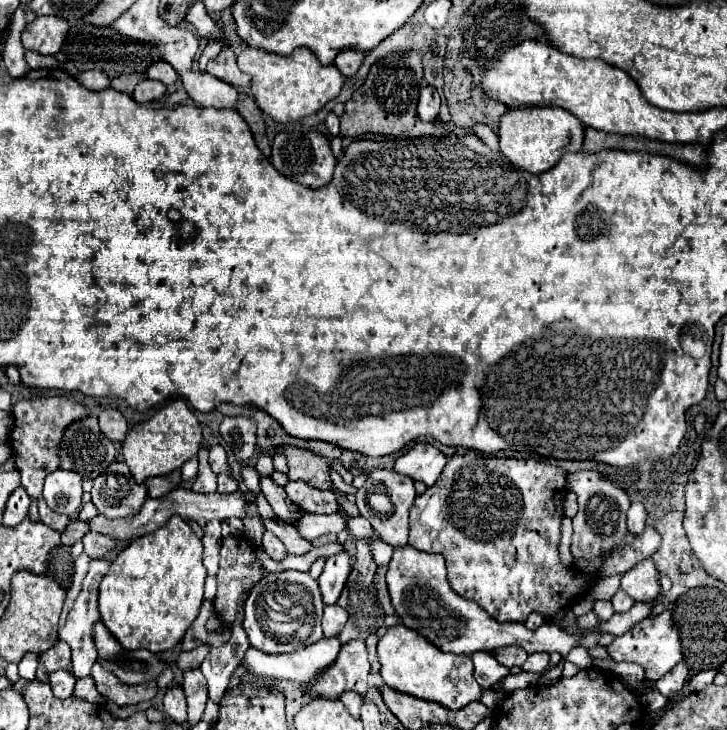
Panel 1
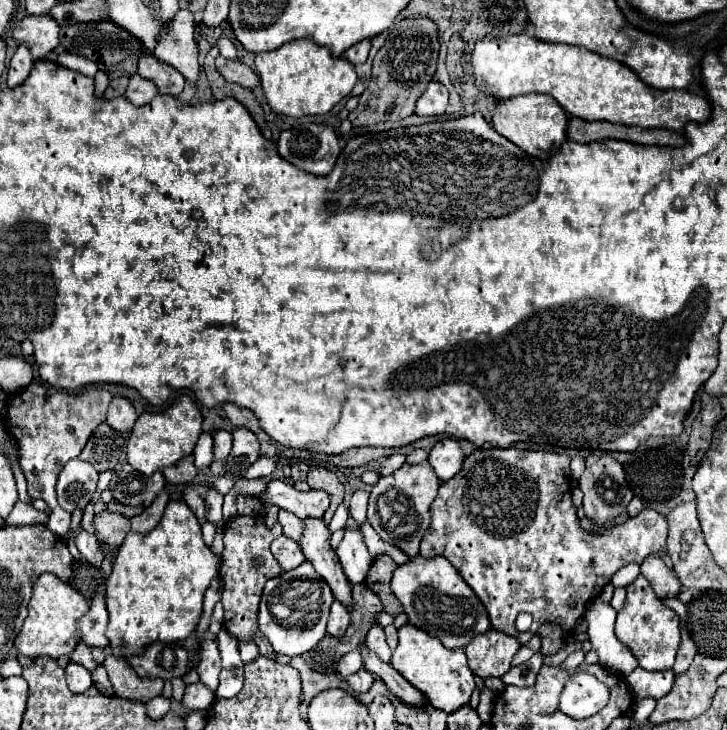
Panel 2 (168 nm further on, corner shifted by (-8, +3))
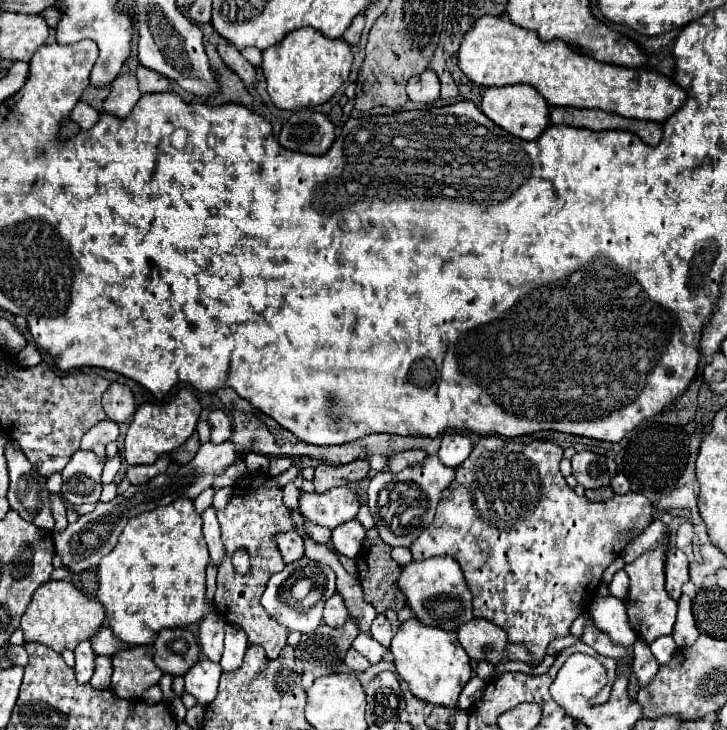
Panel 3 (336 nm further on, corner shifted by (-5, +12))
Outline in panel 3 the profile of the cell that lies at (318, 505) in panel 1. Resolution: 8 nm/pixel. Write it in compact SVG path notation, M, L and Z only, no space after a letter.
M339 486L331 492L303 492L301 496L301 514L321 526L337 528L339 524L353 520L361 508L359 494L353 488Z

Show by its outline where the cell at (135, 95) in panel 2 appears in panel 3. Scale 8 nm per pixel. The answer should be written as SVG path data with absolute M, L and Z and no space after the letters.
M125 72L111 84L111 92L103 102L103 112L113 114L117 118L125 118L129 116L129 112L133 110L139 98L141 98L141 92L137 90L135 74Z

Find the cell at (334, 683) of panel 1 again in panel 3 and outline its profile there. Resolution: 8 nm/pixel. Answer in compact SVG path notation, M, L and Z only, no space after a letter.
M379 614L379 616L373 620L373 626L371 626L371 636L373 636L377 642L381 642L385 648L389 648L391 638L393 638L393 630L391 630L389 620L387 620L383 614Z

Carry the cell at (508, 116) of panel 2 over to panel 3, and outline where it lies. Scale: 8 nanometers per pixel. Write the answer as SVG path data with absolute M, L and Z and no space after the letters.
M519 84L519 86L501 86L501 88L485 88L481 94L481 112L491 118L497 126L507 130L509 134L523 138L523 140L535 140L543 134L543 130L549 126L549 104L545 98L531 86Z

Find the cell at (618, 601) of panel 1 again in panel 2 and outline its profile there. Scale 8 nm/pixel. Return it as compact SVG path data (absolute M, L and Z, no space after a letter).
M638 575L638 579L626 587L626 593L628 593L626 603L624 603L624 607L616 619L616 637L634 653L634 657L638 659L642 669L646 669L646 671L668 671L668 669L672 669L672 665L676 661L676 653L680 649L680 639L682 639L680 637L680 617L676 615L676 611L662 605L662 601L656 597L650 583L642 575Z

